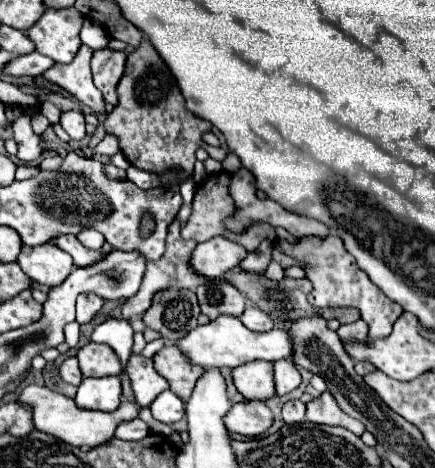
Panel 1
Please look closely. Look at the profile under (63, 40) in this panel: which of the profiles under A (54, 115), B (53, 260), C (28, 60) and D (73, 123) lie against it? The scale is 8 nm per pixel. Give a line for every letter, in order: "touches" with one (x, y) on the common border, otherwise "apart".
A: apart
B: apart
C: touches (45, 55)
D: apart

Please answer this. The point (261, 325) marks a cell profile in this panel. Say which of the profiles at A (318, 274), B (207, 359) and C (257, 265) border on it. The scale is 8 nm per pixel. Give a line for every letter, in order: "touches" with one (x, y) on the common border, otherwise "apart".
A: apart
B: touches (252, 329)
C: apart

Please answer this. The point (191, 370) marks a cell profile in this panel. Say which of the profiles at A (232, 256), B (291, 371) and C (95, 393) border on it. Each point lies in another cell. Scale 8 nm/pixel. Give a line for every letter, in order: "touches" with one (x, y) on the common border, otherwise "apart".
A: apart
B: apart
C: apart

